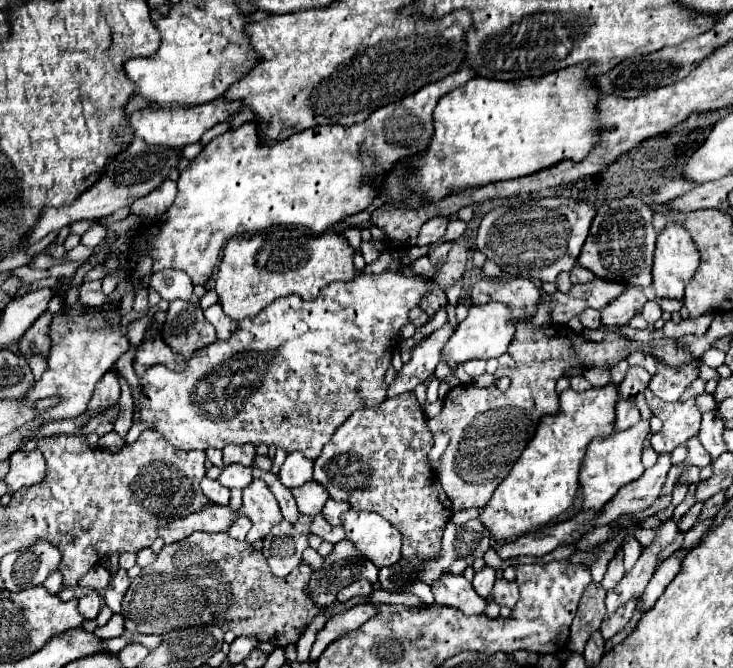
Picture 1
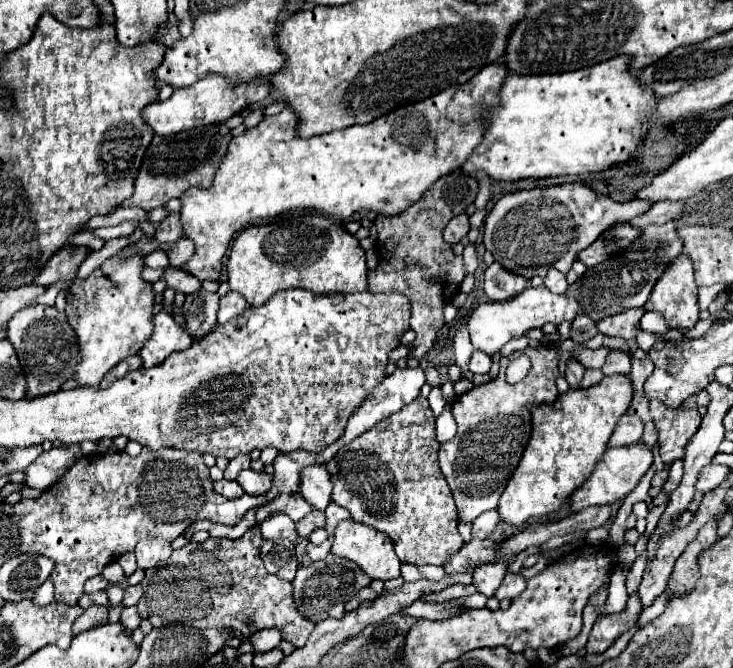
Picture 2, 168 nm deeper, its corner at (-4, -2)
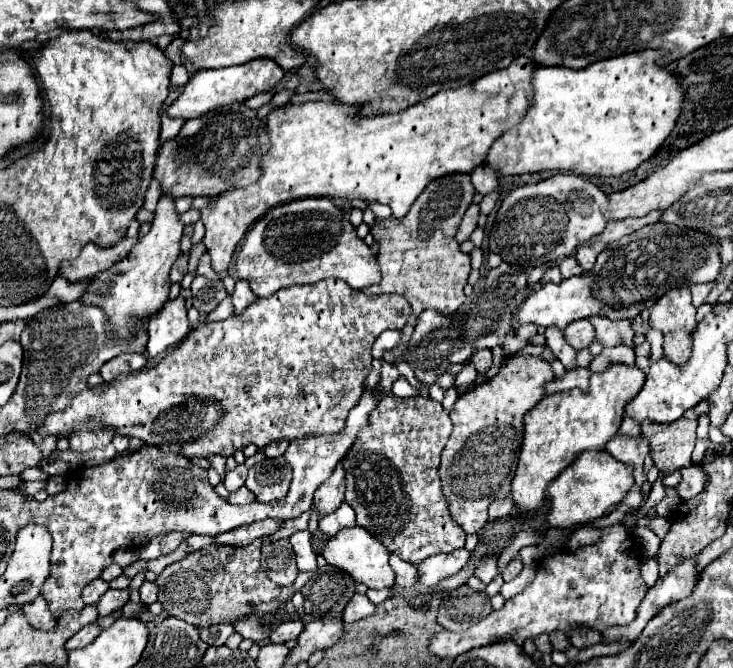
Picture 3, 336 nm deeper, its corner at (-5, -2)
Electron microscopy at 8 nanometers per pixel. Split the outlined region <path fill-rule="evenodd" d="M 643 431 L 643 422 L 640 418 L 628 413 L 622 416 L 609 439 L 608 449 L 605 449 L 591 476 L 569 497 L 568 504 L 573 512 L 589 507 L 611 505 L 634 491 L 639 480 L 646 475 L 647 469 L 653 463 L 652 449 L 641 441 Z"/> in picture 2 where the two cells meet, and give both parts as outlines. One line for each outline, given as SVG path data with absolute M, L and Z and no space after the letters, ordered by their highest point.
M625 413L609 439L608 448L617 448L636 444L641 441L644 427L640 418Z
M636 441L636 444L628 446L605 449L602 458L592 470L591 476L569 497L570 509L576 512L584 508L611 505L620 498L624 499L634 491L652 463L652 449L646 447L642 441Z

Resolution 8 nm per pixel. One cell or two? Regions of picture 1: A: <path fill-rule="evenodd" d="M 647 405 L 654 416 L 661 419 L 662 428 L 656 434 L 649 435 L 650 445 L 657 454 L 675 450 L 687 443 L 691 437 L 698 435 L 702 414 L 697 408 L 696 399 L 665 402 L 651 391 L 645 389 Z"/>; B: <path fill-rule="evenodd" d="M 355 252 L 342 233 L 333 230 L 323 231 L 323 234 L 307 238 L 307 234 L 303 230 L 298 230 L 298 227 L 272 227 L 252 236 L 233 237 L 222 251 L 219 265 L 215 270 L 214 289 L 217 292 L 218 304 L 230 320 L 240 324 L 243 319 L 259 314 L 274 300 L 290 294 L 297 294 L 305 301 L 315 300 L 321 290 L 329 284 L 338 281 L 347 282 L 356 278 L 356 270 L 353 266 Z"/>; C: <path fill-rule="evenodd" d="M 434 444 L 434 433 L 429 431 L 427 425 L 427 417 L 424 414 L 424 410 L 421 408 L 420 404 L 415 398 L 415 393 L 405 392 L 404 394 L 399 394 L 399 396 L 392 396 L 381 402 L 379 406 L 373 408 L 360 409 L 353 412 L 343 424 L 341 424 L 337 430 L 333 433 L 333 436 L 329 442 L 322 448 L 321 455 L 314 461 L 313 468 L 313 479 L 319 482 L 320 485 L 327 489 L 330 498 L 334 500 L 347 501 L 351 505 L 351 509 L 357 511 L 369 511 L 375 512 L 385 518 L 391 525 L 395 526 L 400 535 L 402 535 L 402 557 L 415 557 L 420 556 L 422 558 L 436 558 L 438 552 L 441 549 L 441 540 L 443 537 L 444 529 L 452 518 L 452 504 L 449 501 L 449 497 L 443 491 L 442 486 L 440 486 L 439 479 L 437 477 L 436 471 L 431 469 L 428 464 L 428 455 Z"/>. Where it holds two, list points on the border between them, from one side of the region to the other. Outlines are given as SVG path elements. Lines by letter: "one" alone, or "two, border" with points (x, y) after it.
A: one
B: one
C: one

